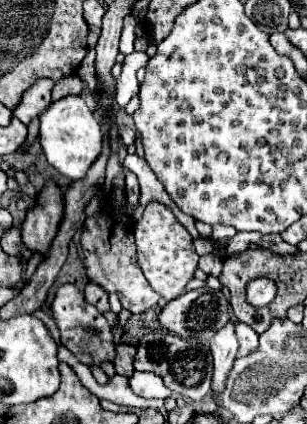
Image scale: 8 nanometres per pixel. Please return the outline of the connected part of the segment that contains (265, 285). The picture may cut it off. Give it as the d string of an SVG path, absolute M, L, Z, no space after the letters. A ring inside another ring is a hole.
M266 277L254 279L250 281L250 285L246 285L246 299L254 307L270 305L270 301L274 301L274 293L276 293L276 285Z

